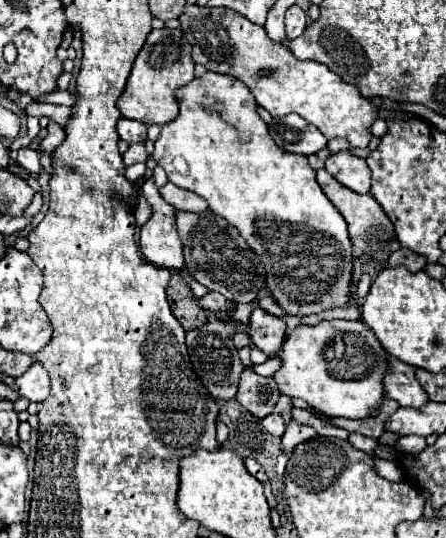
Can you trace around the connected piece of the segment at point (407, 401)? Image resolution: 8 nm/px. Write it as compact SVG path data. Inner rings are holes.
M388 357L392 361L392 377L384 381L388 389L388 397L398 401L400 407L412 407L412 409L422 409L428 403L428 395L418 383L414 375L414 367L408 363L402 363L394 357Z

